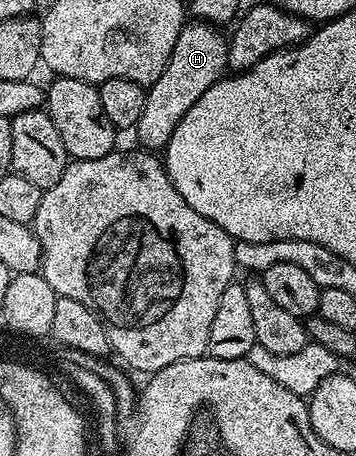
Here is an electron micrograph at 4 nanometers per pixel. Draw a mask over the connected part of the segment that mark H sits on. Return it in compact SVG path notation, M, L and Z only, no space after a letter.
M207 22L194 23L188 23L180 30L163 73L146 89L147 101L137 125L139 140L147 147L144 149L155 150L151 148L162 149L166 146L183 115L203 97L205 90L219 81L227 68L229 44L225 36L219 33L222 31Z

